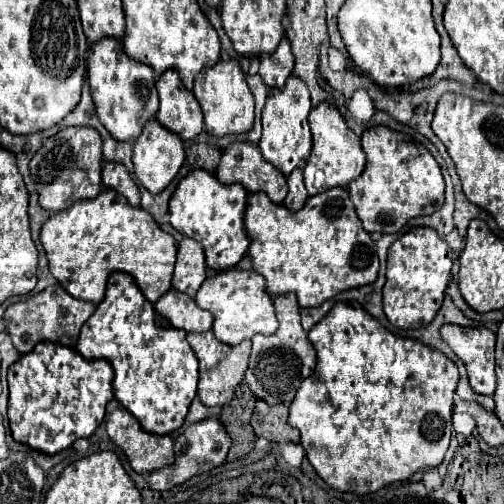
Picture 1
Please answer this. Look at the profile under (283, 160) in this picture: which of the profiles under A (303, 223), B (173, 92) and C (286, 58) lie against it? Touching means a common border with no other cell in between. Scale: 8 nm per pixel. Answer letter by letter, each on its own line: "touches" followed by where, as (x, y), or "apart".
A: apart
B: apart
C: touches (283, 86)

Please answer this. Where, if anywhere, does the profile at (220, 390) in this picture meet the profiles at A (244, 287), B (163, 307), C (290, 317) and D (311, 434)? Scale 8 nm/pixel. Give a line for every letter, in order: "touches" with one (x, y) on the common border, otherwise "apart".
A: touches (225, 342)
B: touches (199, 331)
C: touches (247, 360)
D: apart

